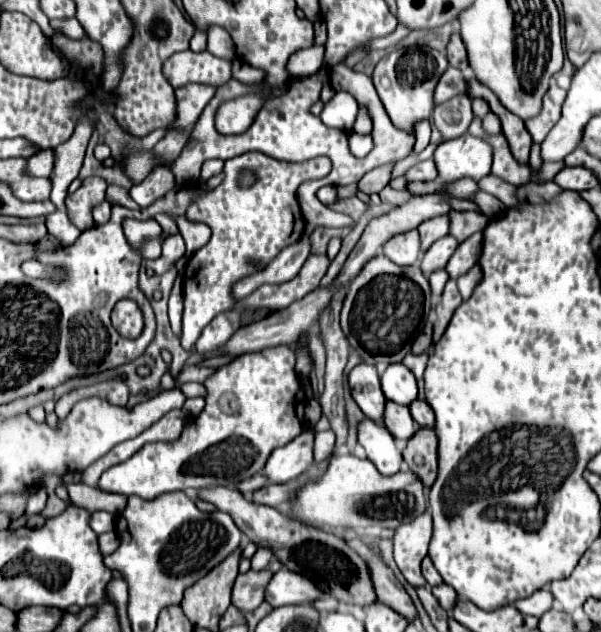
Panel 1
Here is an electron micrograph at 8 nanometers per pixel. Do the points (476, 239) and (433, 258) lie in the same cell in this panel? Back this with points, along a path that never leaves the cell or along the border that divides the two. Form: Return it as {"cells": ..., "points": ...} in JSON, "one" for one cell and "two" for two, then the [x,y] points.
{"cells":"two","points":[[445,270],[446,265],[450,260],[450,257],[452,257],[454,251],[456,251],[459,244]]}

